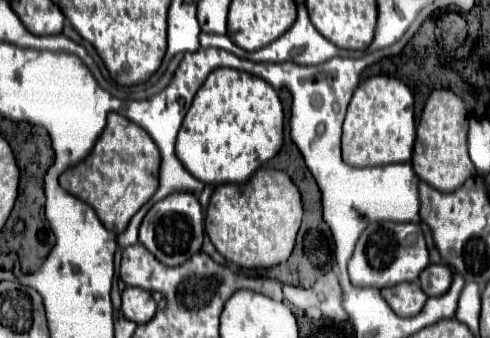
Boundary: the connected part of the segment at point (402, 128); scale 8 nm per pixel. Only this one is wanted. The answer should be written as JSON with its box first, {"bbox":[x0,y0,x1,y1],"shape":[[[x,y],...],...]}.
{"bbox":[341,75,415,167],"shape":[[[375,75],[363,81],[349,103],[347,117],[343,123],[341,151],[343,161],[355,167],[367,165],[387,165],[403,163],[411,159],[415,141],[415,115],[413,115],[413,95],[395,77]]]}

